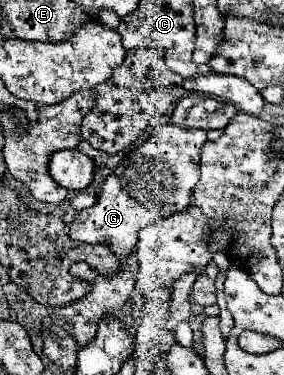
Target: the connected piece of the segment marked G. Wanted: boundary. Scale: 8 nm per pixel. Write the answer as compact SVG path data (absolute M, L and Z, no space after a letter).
M171 124L159 126L139 148L125 154L117 168L101 182L97 202L75 216L69 226L69 238L87 244L105 242L119 258L131 254L141 228L191 206L193 188L199 182L199 150L205 142L205 130L181 130Z

